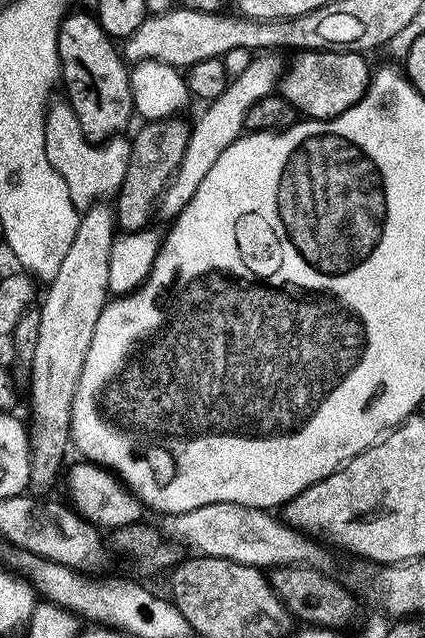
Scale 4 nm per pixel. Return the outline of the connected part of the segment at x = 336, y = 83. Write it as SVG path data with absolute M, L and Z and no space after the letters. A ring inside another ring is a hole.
M301 50L292 64L287 64L278 84L279 94L309 119L333 119L350 109L368 91L370 70L358 51Z

